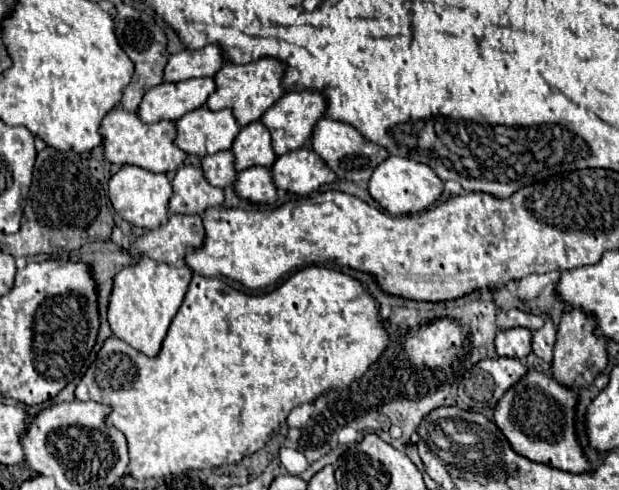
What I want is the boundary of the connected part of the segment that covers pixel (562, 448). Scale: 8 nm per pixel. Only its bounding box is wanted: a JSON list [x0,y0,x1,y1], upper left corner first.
[493,369,591,473]

